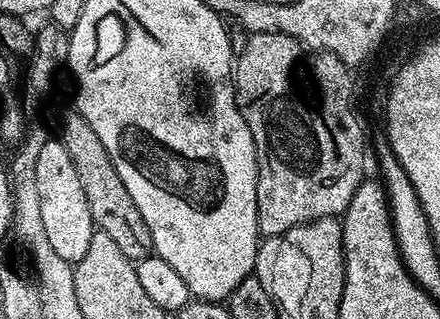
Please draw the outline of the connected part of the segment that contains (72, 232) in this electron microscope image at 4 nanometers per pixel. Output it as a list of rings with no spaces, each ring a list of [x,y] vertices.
[[[59,138],[45,139],[42,151],[38,153],[38,202],[42,202],[42,223],[50,247],[76,265],[86,255],[94,231],[90,202],[86,202],[86,190],[82,190],[82,178],[70,158],[70,153]]]

